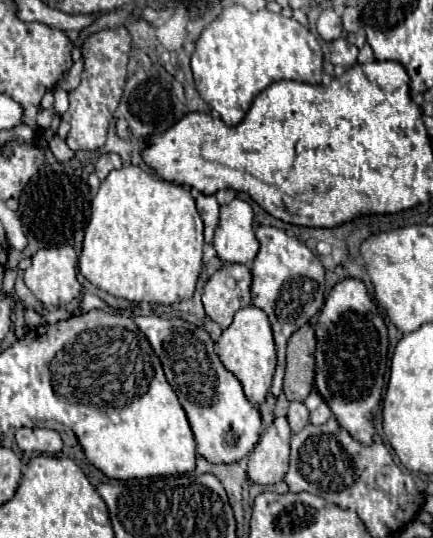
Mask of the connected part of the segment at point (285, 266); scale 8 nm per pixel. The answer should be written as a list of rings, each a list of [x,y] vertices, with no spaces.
[[[259,226],[255,230],[259,240],[259,254],[251,266],[251,298],[253,306],[261,308],[271,322],[277,346],[277,370],[273,376],[273,394],[281,394],[285,372],[285,346],[293,332],[317,316],[325,302],[325,269],[319,258],[297,238],[289,238],[281,228]]]

